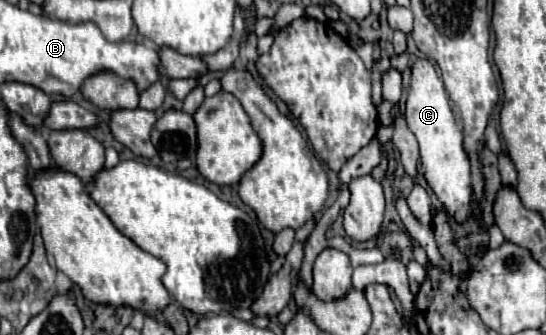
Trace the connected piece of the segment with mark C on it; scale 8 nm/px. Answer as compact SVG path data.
M415 60L411 68L411 84L405 108L405 120L409 130L419 140L421 174L445 206L447 214L457 222L463 222L471 214L471 164L463 152L463 134L453 118L445 88L429 60Z

